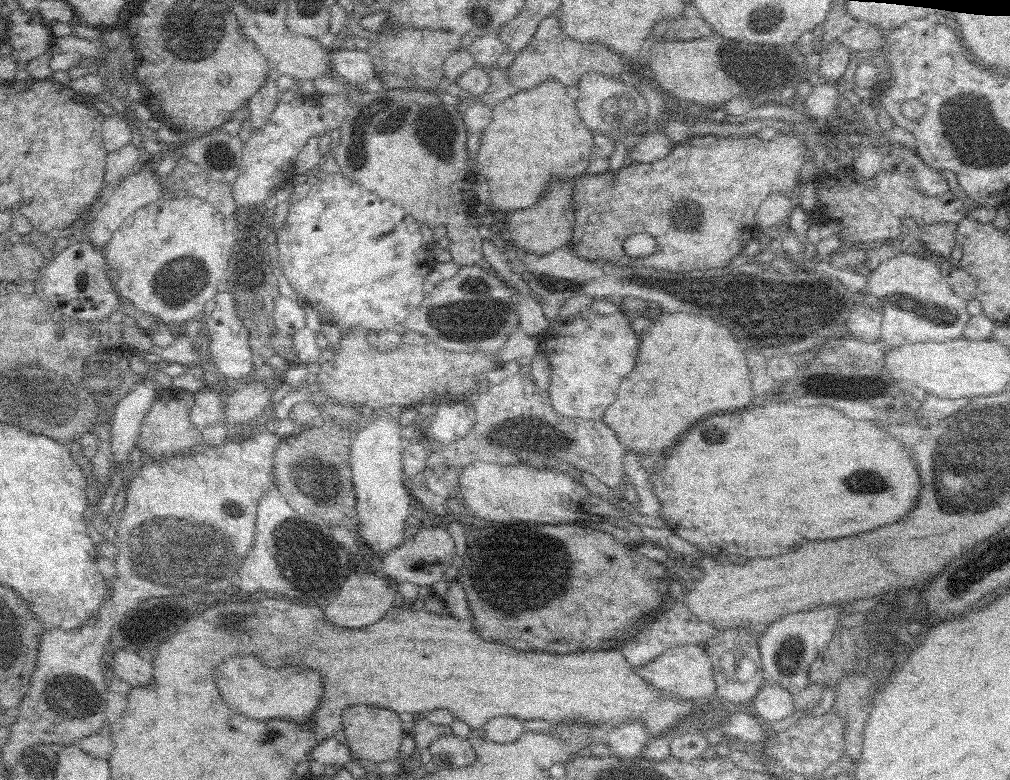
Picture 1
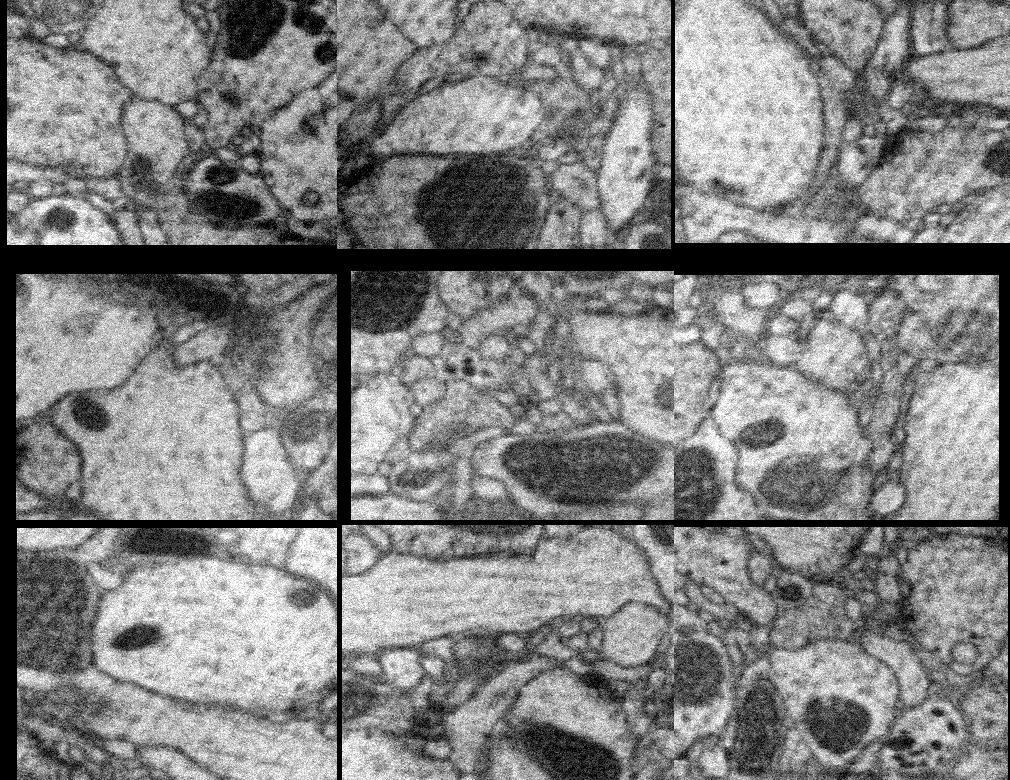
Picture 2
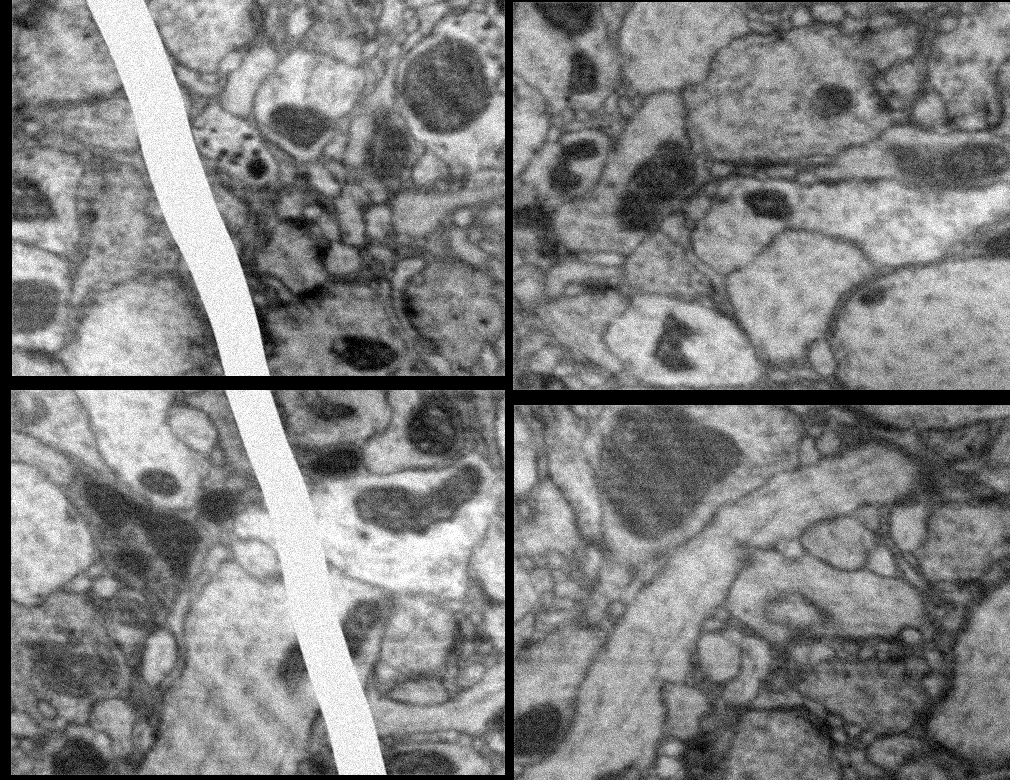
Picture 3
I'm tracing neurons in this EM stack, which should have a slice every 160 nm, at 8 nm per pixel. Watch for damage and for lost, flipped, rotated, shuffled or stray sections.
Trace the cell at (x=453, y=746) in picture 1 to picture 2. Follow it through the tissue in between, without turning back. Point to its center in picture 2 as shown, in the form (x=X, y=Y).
(x=466, y=727)

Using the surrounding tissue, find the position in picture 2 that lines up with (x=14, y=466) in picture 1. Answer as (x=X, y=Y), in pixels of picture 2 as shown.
(x=982, y=402)

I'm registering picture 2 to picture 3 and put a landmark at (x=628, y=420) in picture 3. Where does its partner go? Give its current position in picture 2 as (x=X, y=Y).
(x=511, y=174)

